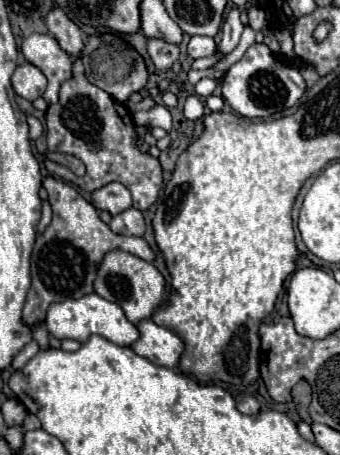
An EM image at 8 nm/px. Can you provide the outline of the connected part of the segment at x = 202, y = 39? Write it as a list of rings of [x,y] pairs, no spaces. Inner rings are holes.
[[[193,36],[189,46],[187,46],[187,52],[193,60],[195,58],[207,58],[207,56],[213,56],[217,52],[217,44],[209,36]]]

